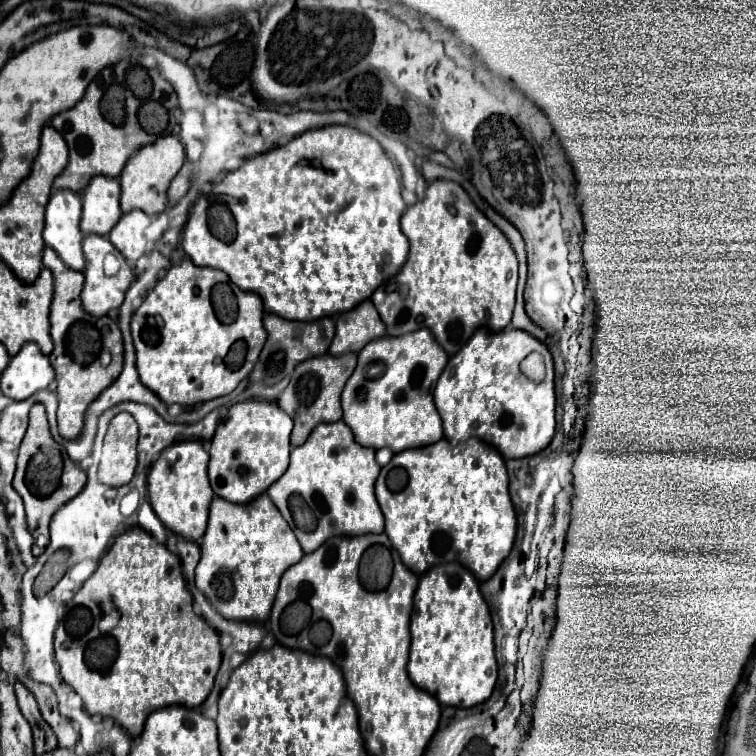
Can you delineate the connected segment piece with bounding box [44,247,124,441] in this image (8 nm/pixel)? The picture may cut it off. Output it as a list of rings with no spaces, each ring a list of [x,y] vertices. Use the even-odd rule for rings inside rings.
[[[50,247],[44,249],[44,267],[54,275],[54,299],[50,309],[50,335],[54,339],[54,351],[50,353],[50,363],[56,371],[58,385],[58,427],[60,435],[72,441],[82,433],[88,405],[98,399],[98,395],[120,375],[124,365],[124,343],[118,323],[108,317],[94,319],[84,313],[80,303],[80,291],[84,285],[82,273],[68,269]]]

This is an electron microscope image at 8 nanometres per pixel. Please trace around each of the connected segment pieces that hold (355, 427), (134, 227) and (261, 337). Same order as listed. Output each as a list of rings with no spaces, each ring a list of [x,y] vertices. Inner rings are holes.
[[[420,329],[404,337],[382,337],[370,341],[358,353],[358,365],[342,391],[342,409],[344,409],[342,419],[352,429],[358,445],[370,447],[374,451],[388,447],[392,453],[400,453],[406,449],[416,449],[440,441],[442,421],[434,407],[432,393],[446,363],[448,363],[448,355],[440,349],[440,345],[432,337],[432,333],[428,333],[428,329]]]
[[[140,211],[126,213],[110,231],[108,239],[130,263],[136,263],[146,253],[148,241],[144,237],[144,231],[148,225],[150,225],[150,217],[146,213]]]
[[[184,259],[180,265],[172,265],[168,269],[168,273],[156,283],[156,287],[144,297],[142,305],[136,309],[134,317],[132,317],[132,337],[134,337],[134,347],[136,347],[136,367],[140,373],[142,383],[156,393],[166,405],[196,405],[196,403],[204,403],[222,395],[232,393],[238,383],[242,379],[246,379],[250,375],[250,371],[254,369],[258,355],[260,355],[260,347],[264,347],[266,341],[266,331],[264,325],[260,327],[260,319],[264,317],[264,309],[260,313],[262,301],[260,297],[256,297],[254,293],[244,293],[240,289],[236,289],[234,285],[230,285],[234,297],[236,297],[236,317],[222,321],[212,305],[212,291],[216,285],[220,283],[230,283],[228,277],[222,271],[210,269],[210,267],[196,267],[190,259]],[[236,341],[244,341],[248,347],[246,353],[246,363],[242,363],[240,369],[230,371],[224,363],[230,347]]]

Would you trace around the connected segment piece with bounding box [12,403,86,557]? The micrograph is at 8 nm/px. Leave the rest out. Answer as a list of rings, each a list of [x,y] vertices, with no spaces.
[[[36,403],[30,411],[30,425],[24,435],[24,441],[18,451],[18,463],[16,463],[16,475],[12,481],[12,487],[18,491],[18,495],[24,499],[24,509],[26,509],[26,525],[32,533],[32,553],[40,557],[44,549],[50,543],[48,537],[48,525],[52,521],[52,515],[68,503],[72,497],[76,497],[86,485],[86,473],[68,459],[68,467],[64,467],[64,457],[60,453],[60,447],[54,443],[48,421],[46,421],[46,411],[40,403]]]

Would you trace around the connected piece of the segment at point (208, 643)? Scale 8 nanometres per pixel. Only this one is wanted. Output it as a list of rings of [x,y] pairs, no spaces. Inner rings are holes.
[[[130,527],[116,537],[98,569],[66,605],[66,615],[56,629],[54,649],[60,677],[82,697],[84,709],[90,715],[112,717],[132,737],[142,733],[146,717],[156,709],[168,705],[200,707],[212,691],[222,661],[218,633],[192,609],[192,595],[186,589],[178,555],[140,527]],[[112,611],[118,611],[120,619],[112,631],[102,633],[98,621]]]

